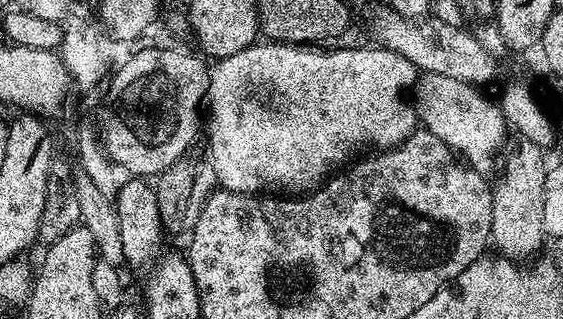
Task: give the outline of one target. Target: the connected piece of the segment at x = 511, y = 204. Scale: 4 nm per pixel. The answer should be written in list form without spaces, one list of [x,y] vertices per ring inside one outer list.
[[[521,140],[520,146],[509,155],[503,158],[504,174],[497,181],[494,181],[492,190],[492,235],[490,238],[493,246],[497,245],[501,249],[503,256],[507,260],[517,263],[523,262],[523,257],[532,259],[537,256],[536,253],[540,249],[540,244],[546,241],[546,234],[543,227],[543,181],[546,172],[546,164],[544,165],[545,150],[536,146],[530,141]]]

